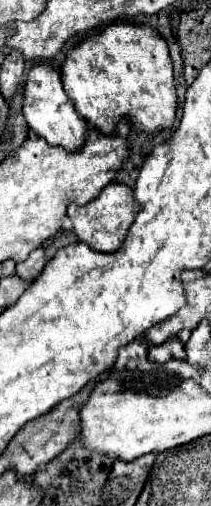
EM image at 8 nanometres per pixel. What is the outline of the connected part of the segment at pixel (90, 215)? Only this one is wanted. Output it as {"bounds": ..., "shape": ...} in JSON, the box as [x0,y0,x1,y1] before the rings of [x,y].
{"bounds":[67,182,141,252],"shape":[[[113,182],[113,184],[105,186],[101,190],[99,198],[95,198],[93,202],[89,202],[85,206],[71,204],[67,208],[67,216],[71,218],[73,230],[81,242],[87,242],[95,252],[115,252],[123,244],[127,230],[137,216],[137,210],[141,210],[141,206],[133,198],[133,190],[125,184]]]}

